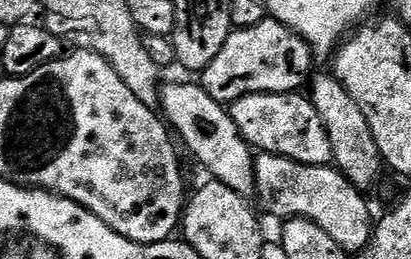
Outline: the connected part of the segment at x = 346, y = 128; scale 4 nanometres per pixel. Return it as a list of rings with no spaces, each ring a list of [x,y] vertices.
[[[325,74],[313,75],[310,80],[310,99],[314,110],[318,110],[318,118],[322,118],[326,138],[330,138],[332,164],[356,189],[367,190],[376,184],[380,176],[380,168],[385,167],[380,157],[378,142],[374,142],[374,134],[370,130],[370,122],[366,122],[366,114],[362,114],[362,106],[346,94],[346,86],[338,82],[335,76]]]

